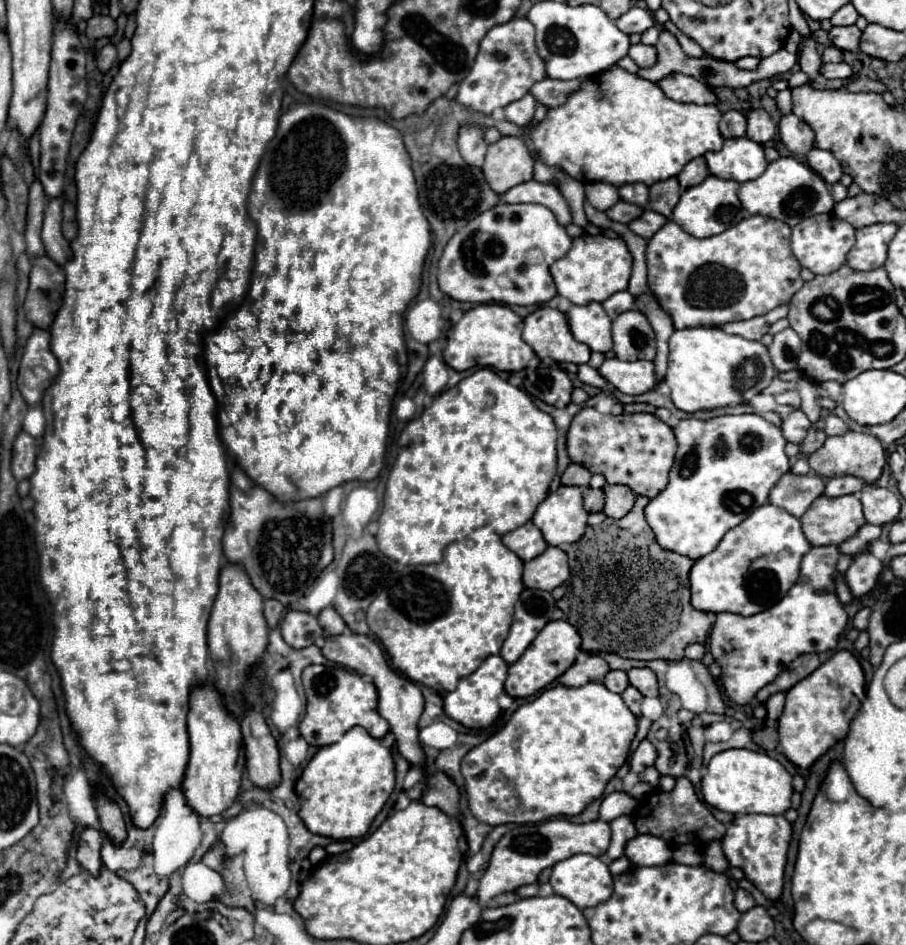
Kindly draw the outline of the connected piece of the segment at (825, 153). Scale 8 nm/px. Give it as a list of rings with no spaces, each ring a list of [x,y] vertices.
[[[813,148],[807,152],[807,164],[827,182],[827,184],[835,184],[839,182],[843,168],[837,162],[837,158],[829,152],[829,150],[821,150],[821,148]]]

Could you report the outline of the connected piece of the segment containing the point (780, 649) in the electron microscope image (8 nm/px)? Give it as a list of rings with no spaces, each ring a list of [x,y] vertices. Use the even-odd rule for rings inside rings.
[[[837,546],[811,548],[801,562],[801,580],[779,604],[749,618],[729,612],[717,614],[709,642],[715,662],[721,666],[721,682],[731,702],[741,706],[749,704],[755,694],[773,682],[799,654],[819,654],[837,646],[837,640],[847,626],[847,614],[833,584],[837,558]],[[815,590],[825,590],[825,594],[817,594]]]

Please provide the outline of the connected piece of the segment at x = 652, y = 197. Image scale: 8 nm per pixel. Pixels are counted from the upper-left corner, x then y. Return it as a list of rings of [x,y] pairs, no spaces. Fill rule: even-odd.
[[[677,178],[655,182],[649,186],[649,208],[663,214],[665,218],[671,218],[671,212],[677,206],[679,196],[681,196],[681,186]]]

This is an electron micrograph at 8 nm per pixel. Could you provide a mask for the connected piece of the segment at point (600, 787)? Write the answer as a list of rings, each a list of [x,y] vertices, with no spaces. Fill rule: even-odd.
[[[589,682],[579,688],[569,688],[561,684],[551,686],[541,692],[533,702],[521,704],[499,732],[469,750],[469,754],[465,754],[465,758],[461,760],[461,774],[465,776],[469,808],[479,822],[485,822],[489,826],[509,822],[543,822],[555,816],[577,816],[587,808],[587,804],[603,794],[607,782],[627,760],[635,732],[635,714],[625,706],[619,694],[609,692],[603,684]]]

